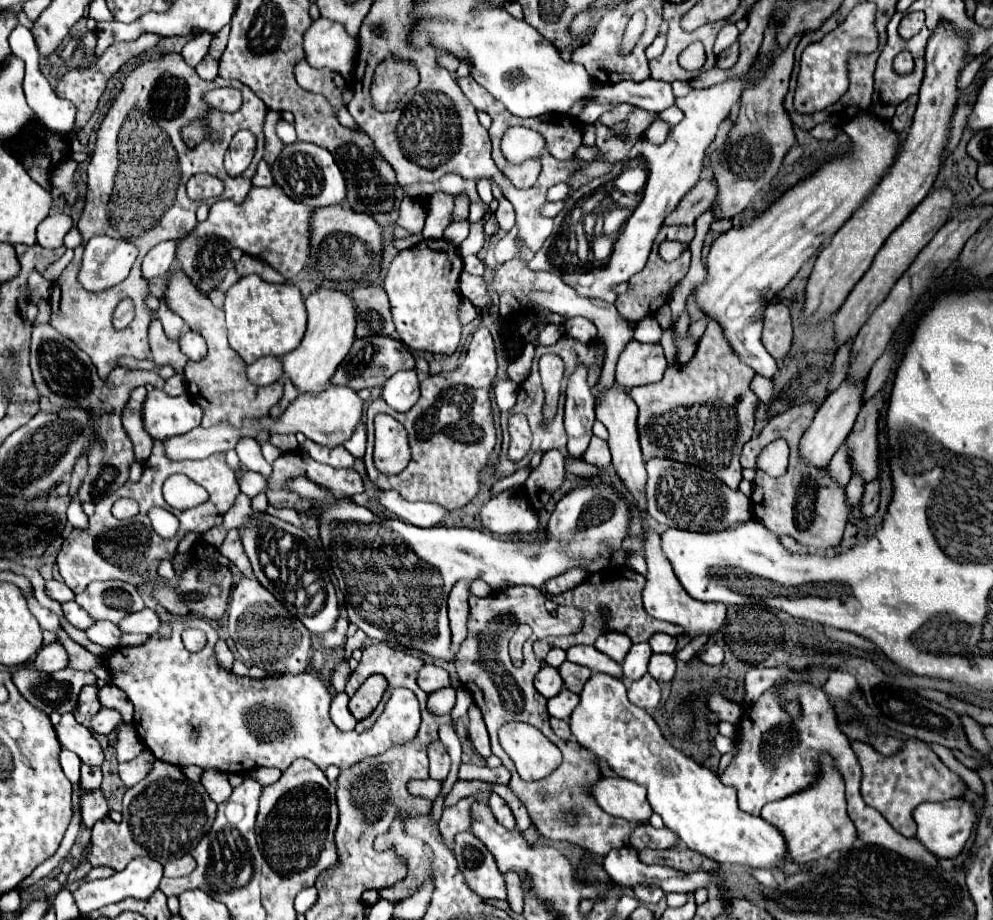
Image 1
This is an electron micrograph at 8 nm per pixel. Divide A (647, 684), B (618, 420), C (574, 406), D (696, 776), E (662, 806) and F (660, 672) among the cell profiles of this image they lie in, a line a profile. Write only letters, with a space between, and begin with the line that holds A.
A
B
C
D E
F

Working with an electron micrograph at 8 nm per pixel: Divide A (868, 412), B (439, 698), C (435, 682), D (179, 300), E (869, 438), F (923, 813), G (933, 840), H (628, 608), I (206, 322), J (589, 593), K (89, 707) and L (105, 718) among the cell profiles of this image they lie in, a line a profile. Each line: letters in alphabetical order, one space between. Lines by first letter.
A E
B
C
D I
F G
H J
K
L

